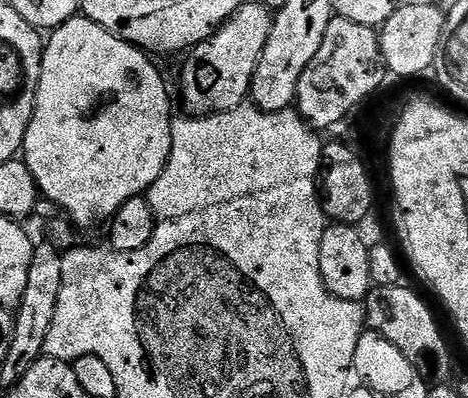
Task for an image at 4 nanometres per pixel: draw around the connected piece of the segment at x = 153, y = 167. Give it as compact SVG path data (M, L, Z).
M80 16L67 20L67 24L52 31L44 43L39 88L31 124L27 128L25 137L23 161L25 167L31 172L31 176L37 181L38 191L44 197L54 201L67 216L69 213L70 220L77 226L93 226L96 222L108 223L113 214L119 212L119 208L123 208L123 204L127 204L127 200L142 197L148 192L155 184L155 180L159 180L159 176L167 164L173 143L171 128L175 111L173 111L172 104L169 103L169 90L165 87L165 78L157 71L157 66L152 61L156 62L146 51L139 49L138 46L132 46L131 43L119 36L111 36L111 32L107 32L107 28L99 28L99 24Z

